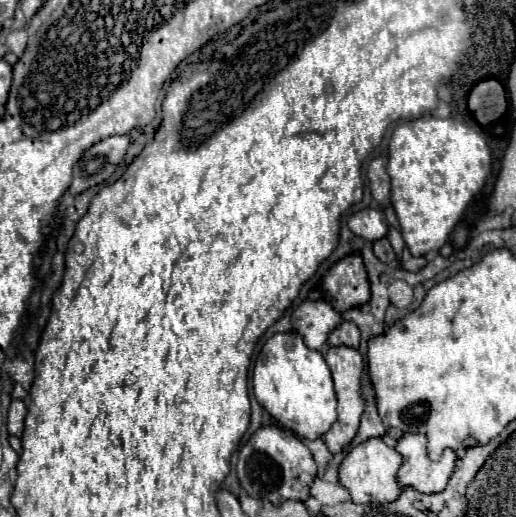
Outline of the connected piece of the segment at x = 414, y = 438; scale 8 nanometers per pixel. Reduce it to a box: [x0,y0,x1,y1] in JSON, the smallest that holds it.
[394,433,456,493]

